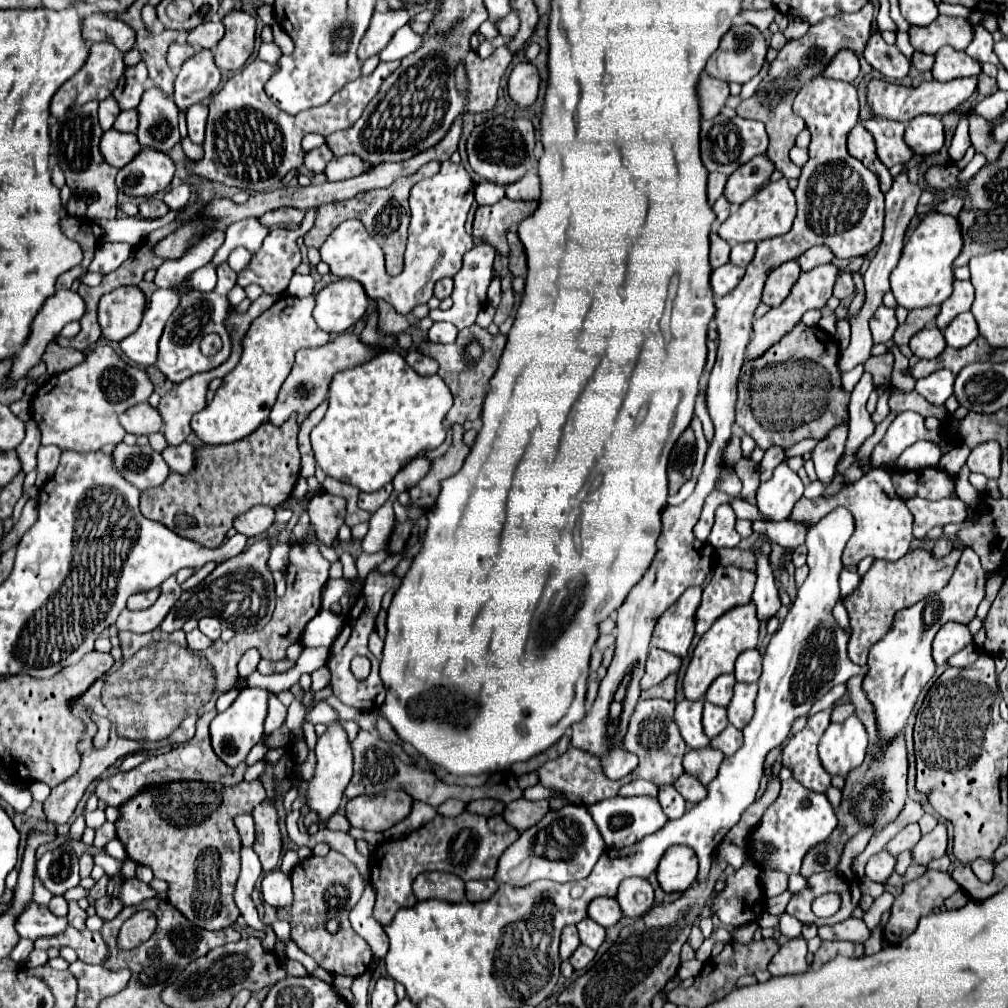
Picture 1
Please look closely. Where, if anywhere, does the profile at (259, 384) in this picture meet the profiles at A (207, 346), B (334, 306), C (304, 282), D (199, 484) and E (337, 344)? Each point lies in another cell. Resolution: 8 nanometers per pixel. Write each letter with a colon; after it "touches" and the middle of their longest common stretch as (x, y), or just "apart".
A: apart
B: touches (315, 320)
C: touches (297, 296)
D: touches (237, 440)
E: touches (290, 371)

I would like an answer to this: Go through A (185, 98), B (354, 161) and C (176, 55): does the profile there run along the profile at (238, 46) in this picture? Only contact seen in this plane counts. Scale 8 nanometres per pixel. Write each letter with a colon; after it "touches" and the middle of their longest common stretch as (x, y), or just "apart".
A: touches (216, 63)
B: apart
C: apart

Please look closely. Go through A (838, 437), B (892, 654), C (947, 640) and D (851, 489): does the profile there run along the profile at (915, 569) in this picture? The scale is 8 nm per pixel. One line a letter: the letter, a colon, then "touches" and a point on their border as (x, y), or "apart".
A: apart
B: touches (913, 604)
C: apart
D: touches (893, 560)

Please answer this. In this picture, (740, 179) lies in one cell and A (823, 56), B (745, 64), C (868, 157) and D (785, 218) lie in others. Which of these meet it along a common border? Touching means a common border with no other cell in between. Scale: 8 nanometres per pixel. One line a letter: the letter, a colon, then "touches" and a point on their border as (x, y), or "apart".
A: touches (770, 160)
B: apart
C: apart
D: touches (752, 195)

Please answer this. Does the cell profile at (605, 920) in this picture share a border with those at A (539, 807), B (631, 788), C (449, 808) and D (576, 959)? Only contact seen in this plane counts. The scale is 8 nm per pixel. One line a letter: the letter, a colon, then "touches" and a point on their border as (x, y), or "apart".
A: apart
B: apart
C: apart
D: apart

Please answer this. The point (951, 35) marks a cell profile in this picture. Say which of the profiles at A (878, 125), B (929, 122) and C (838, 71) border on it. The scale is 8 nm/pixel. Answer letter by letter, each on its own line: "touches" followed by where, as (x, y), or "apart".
A: apart
B: apart
C: apart

